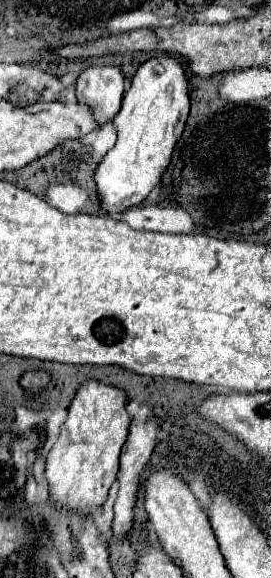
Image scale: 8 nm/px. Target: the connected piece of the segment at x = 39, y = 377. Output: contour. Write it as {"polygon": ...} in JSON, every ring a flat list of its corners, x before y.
{"polygon":[[28,372,24,374,24,378,20,380,22,388,26,392,32,392,32,394,38,394,46,384,50,382,50,376,46,372]]}

